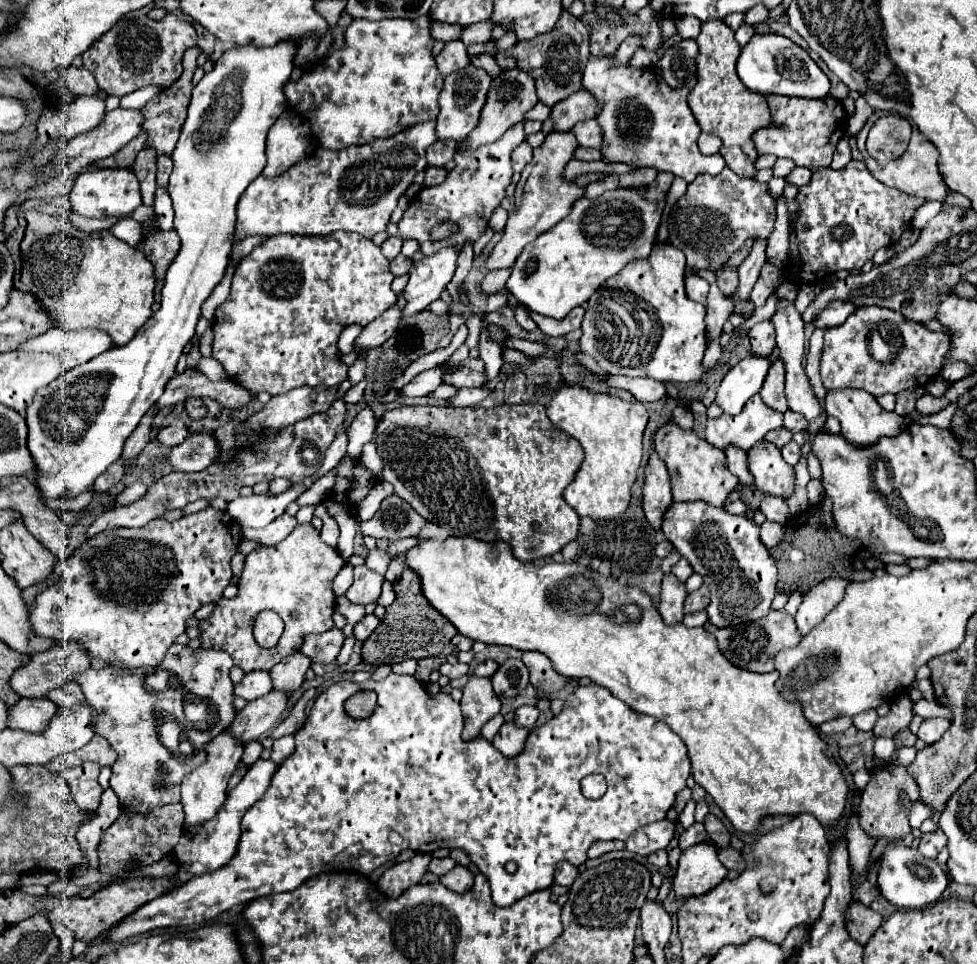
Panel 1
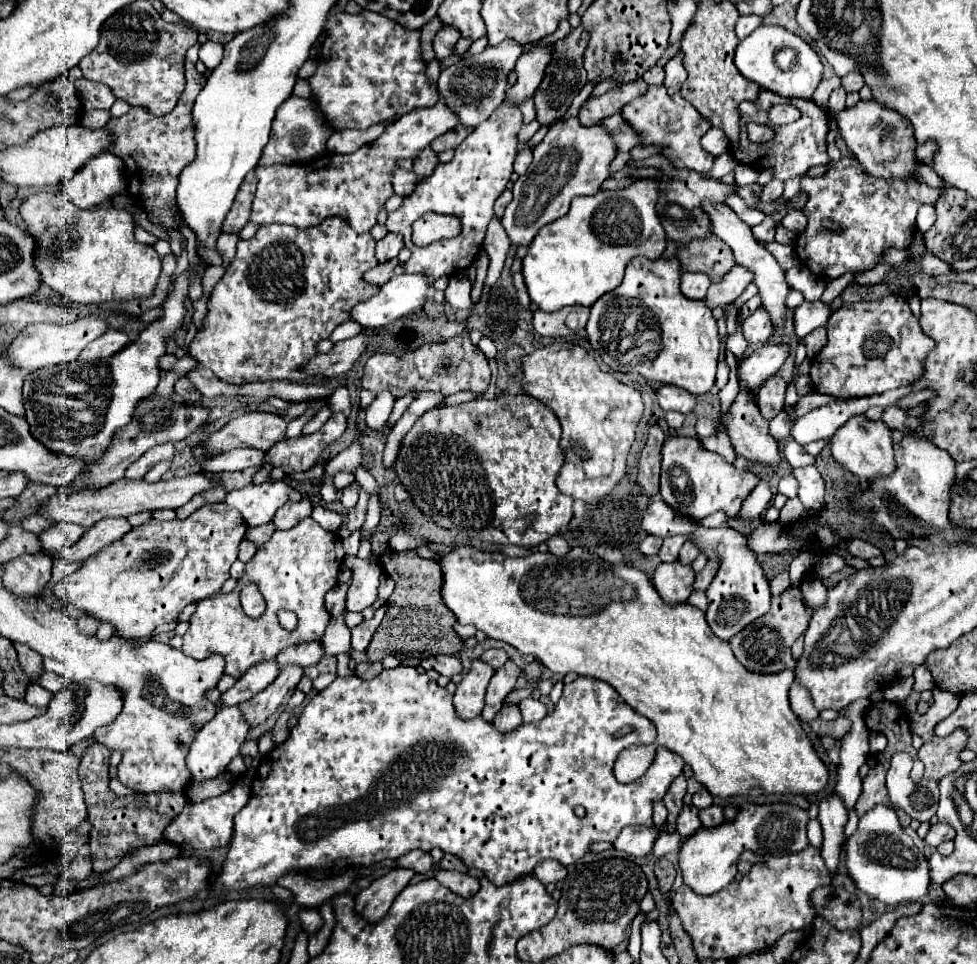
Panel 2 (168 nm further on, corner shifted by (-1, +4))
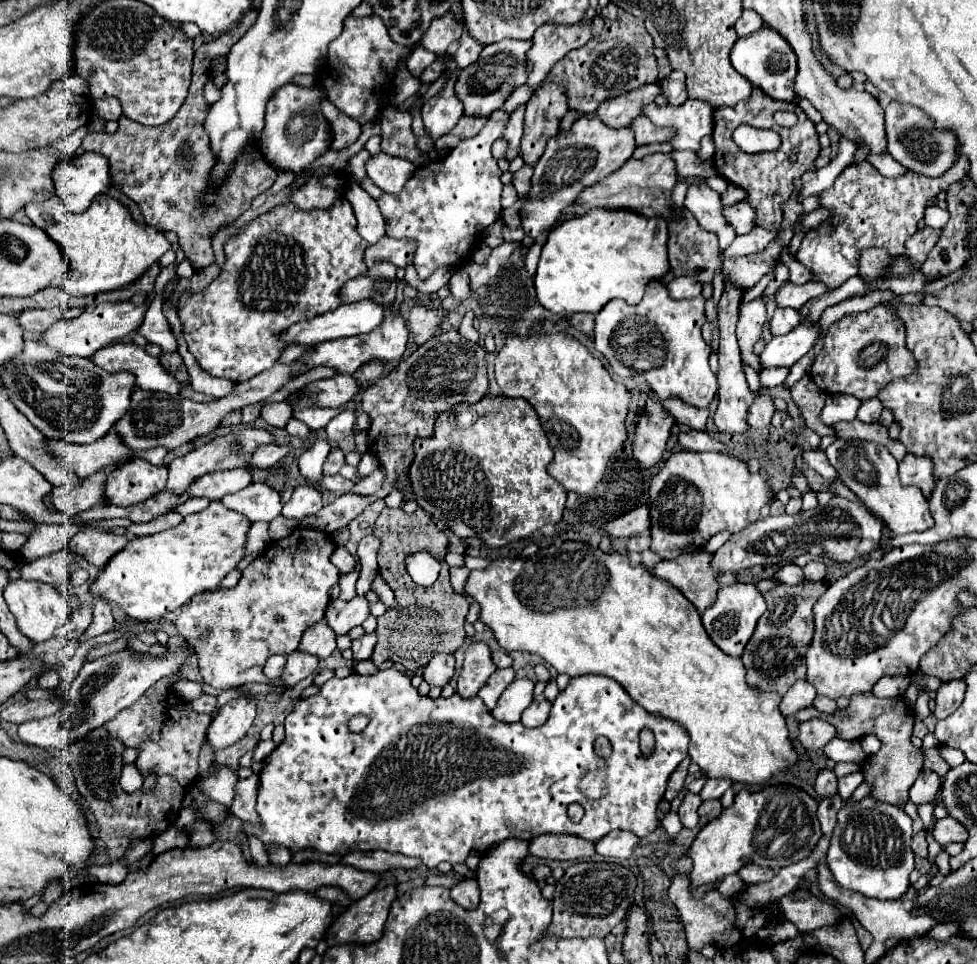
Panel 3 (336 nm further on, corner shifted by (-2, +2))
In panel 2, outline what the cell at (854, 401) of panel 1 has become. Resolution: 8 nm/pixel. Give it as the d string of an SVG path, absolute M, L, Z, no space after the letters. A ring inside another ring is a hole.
M864 414L850 418L846 426L840 426L830 442L832 456L846 470L850 470L860 480L870 482L876 476L888 476L894 466L894 450L892 450L892 430L882 420L868 420Z

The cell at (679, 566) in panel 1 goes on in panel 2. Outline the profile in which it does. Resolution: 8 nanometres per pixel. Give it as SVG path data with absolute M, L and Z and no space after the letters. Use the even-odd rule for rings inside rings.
M689 540L686 541L683 545L683 547L680 549L679 553L679 561L684 564L688 565L691 564L696 557L699 555L699 550L696 545Z

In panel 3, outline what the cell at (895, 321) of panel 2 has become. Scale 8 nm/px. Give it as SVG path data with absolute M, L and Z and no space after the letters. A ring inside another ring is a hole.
M879 304L869 312L849 314L827 330L823 350L813 362L811 378L825 394L849 394L859 400L873 398L885 384L915 372L915 358L905 346L905 328L889 306Z

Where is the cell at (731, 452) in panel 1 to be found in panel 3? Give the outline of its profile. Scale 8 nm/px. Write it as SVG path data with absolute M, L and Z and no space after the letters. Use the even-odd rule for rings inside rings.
M697 430L681 432L677 442L683 450L693 450L693 452L725 452L727 450L721 442L709 438L707 432L697 432Z

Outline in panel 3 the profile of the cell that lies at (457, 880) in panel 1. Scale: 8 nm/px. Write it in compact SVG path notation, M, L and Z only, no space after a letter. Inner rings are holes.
M461 880L451 888L451 898L465 910L473 910L479 904L479 886L477 880Z

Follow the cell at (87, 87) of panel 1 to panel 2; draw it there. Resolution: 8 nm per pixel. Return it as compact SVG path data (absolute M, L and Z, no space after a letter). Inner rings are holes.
M80 78L80 80L74 82L74 86L76 86L78 96L80 96L80 100L82 100L86 110L92 110L92 108L110 110L110 106L116 100L112 90L106 84L100 84L100 82L94 82L94 80L88 80L88 78Z

